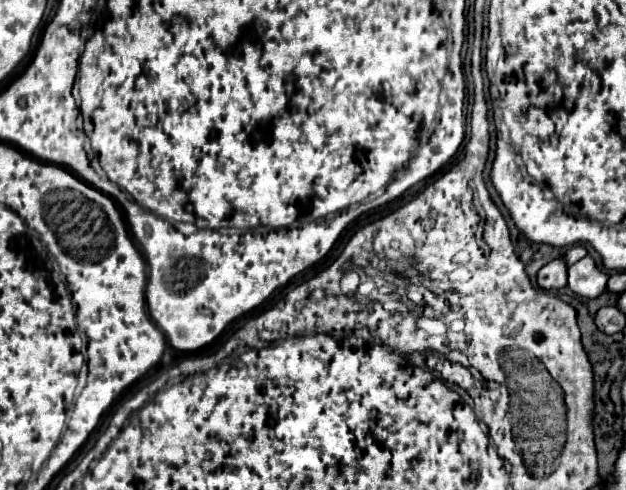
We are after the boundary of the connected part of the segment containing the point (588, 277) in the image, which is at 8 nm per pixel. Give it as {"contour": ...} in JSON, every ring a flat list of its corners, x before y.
{"contour":[[590,255,568,267,568,287,580,297,594,299,602,295,606,291,606,281,608,275,596,267]]}

